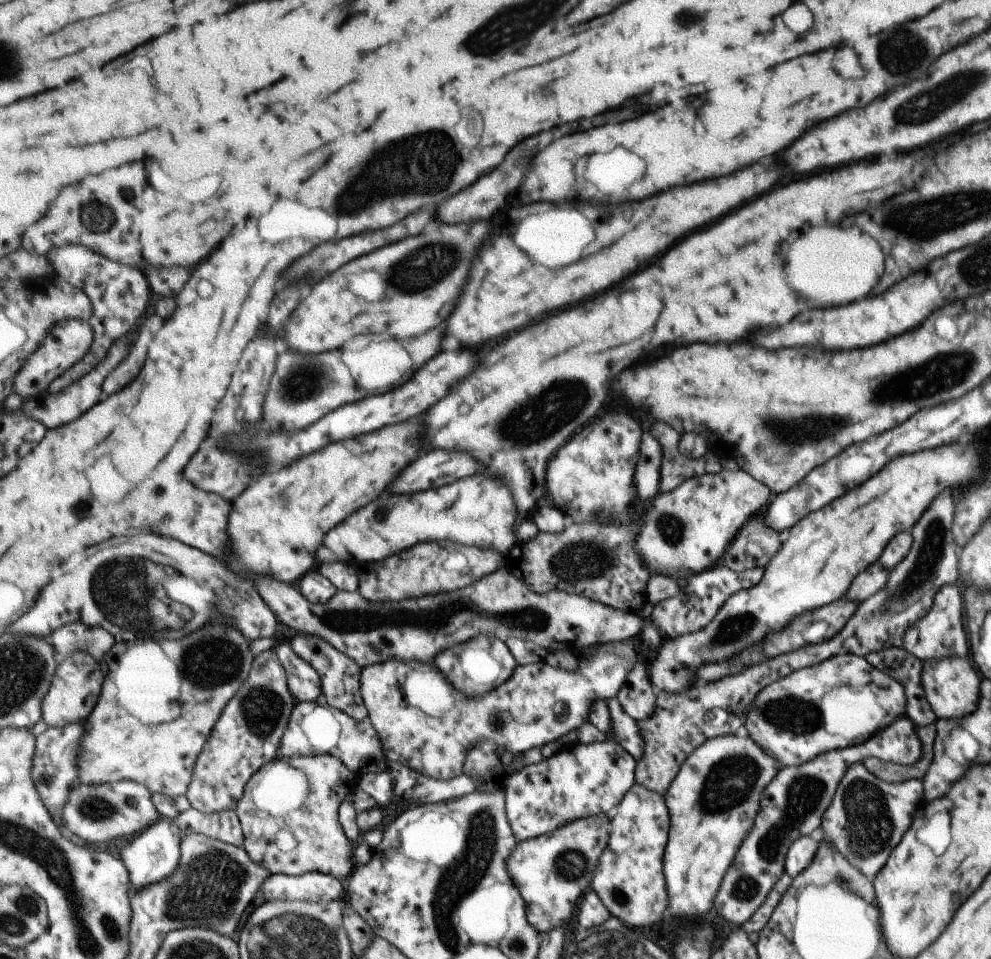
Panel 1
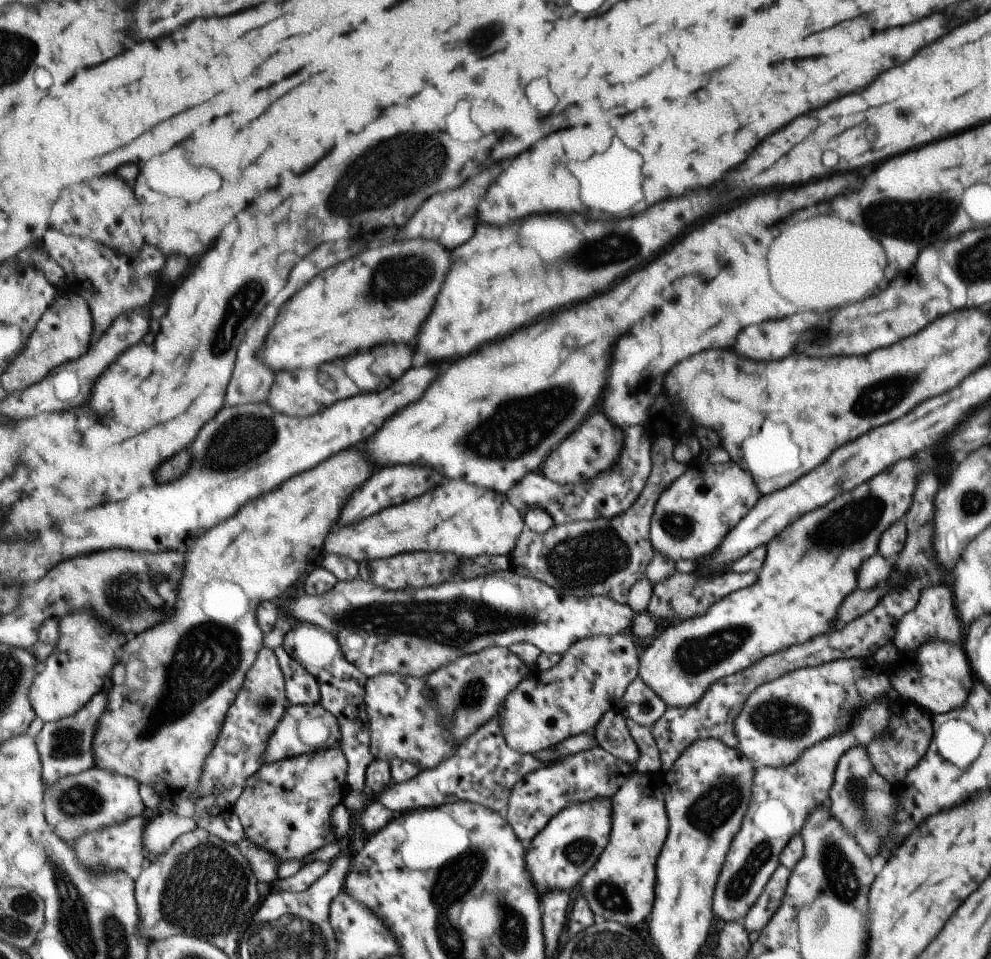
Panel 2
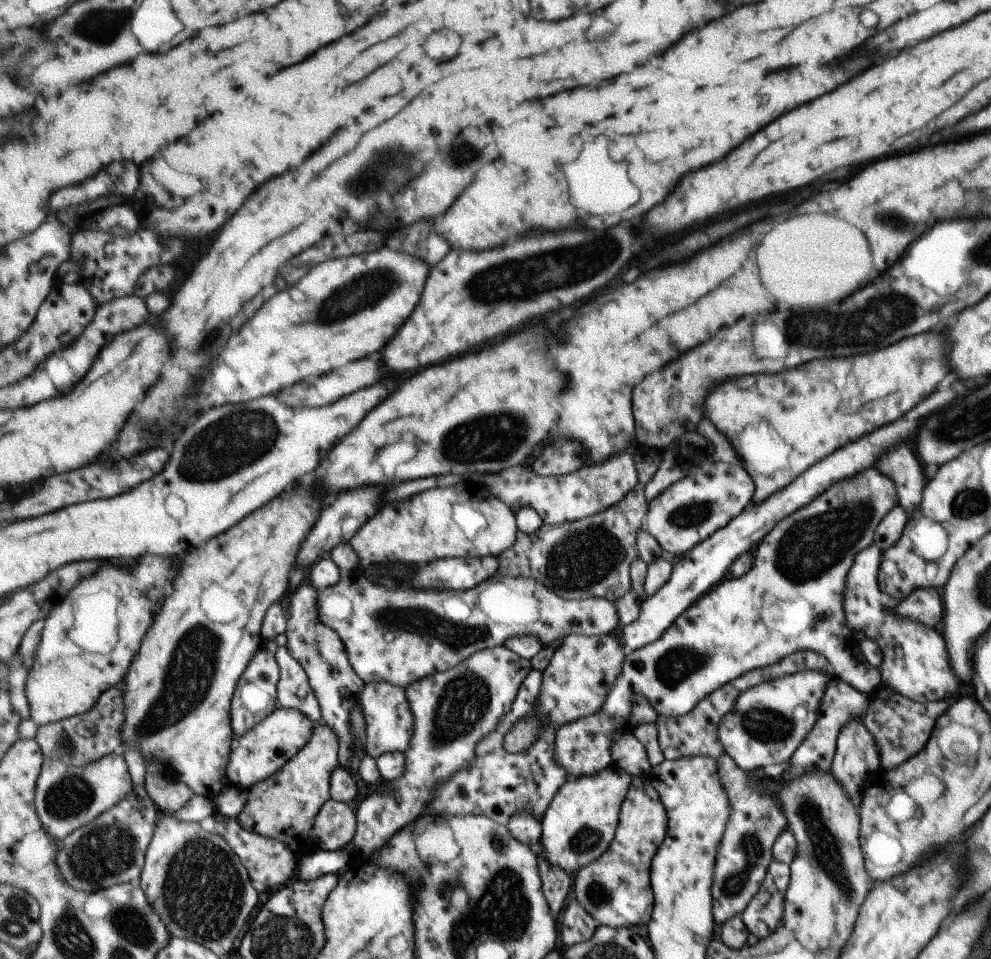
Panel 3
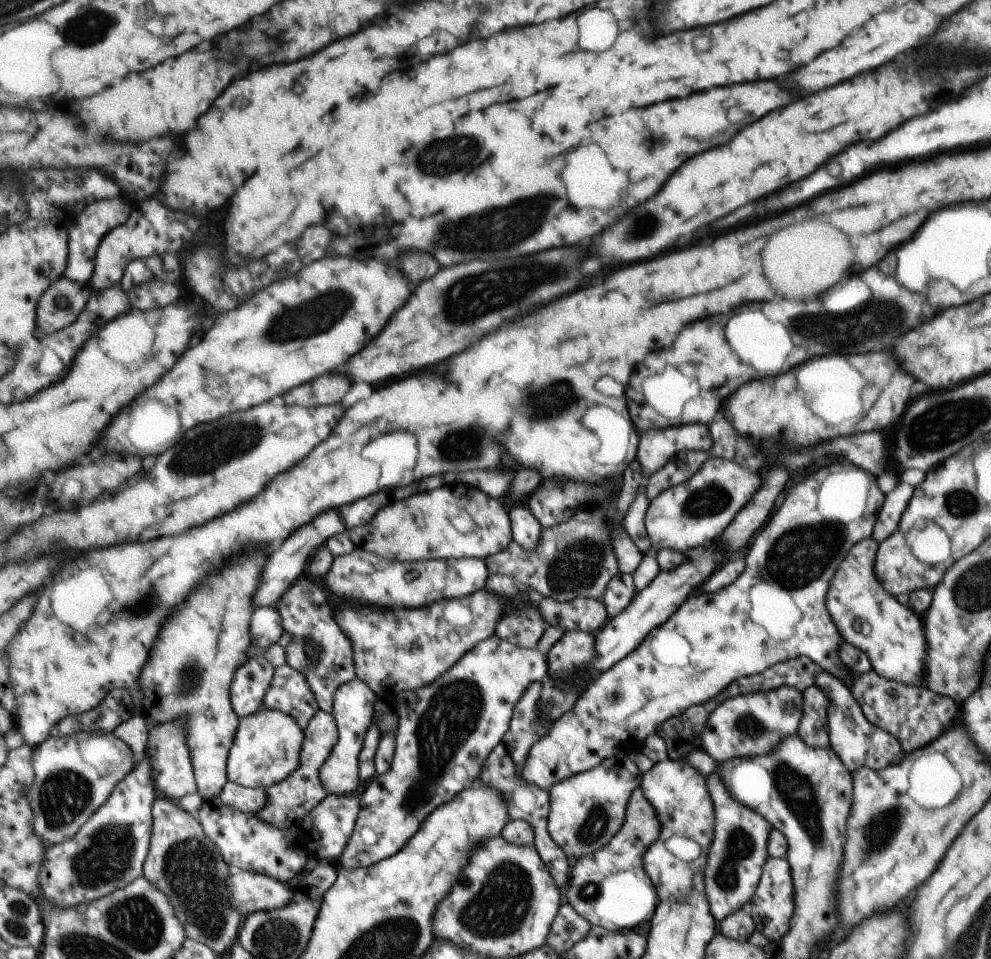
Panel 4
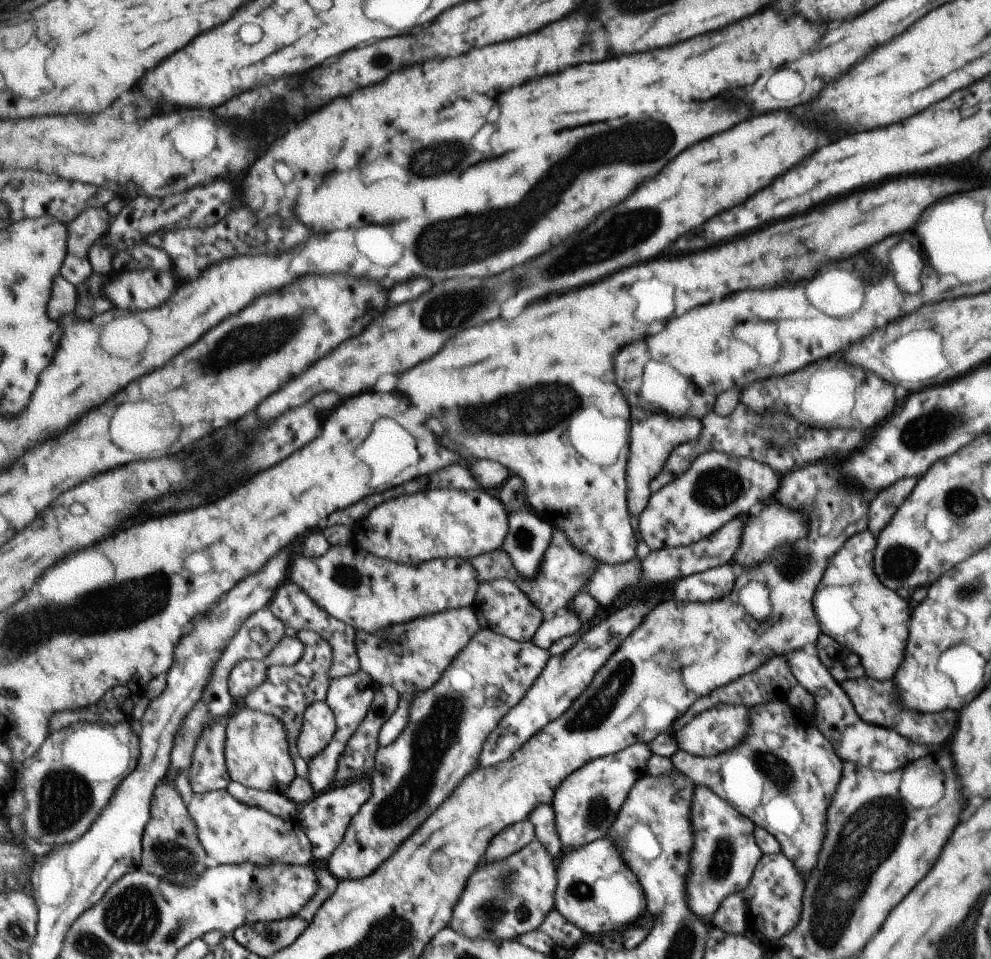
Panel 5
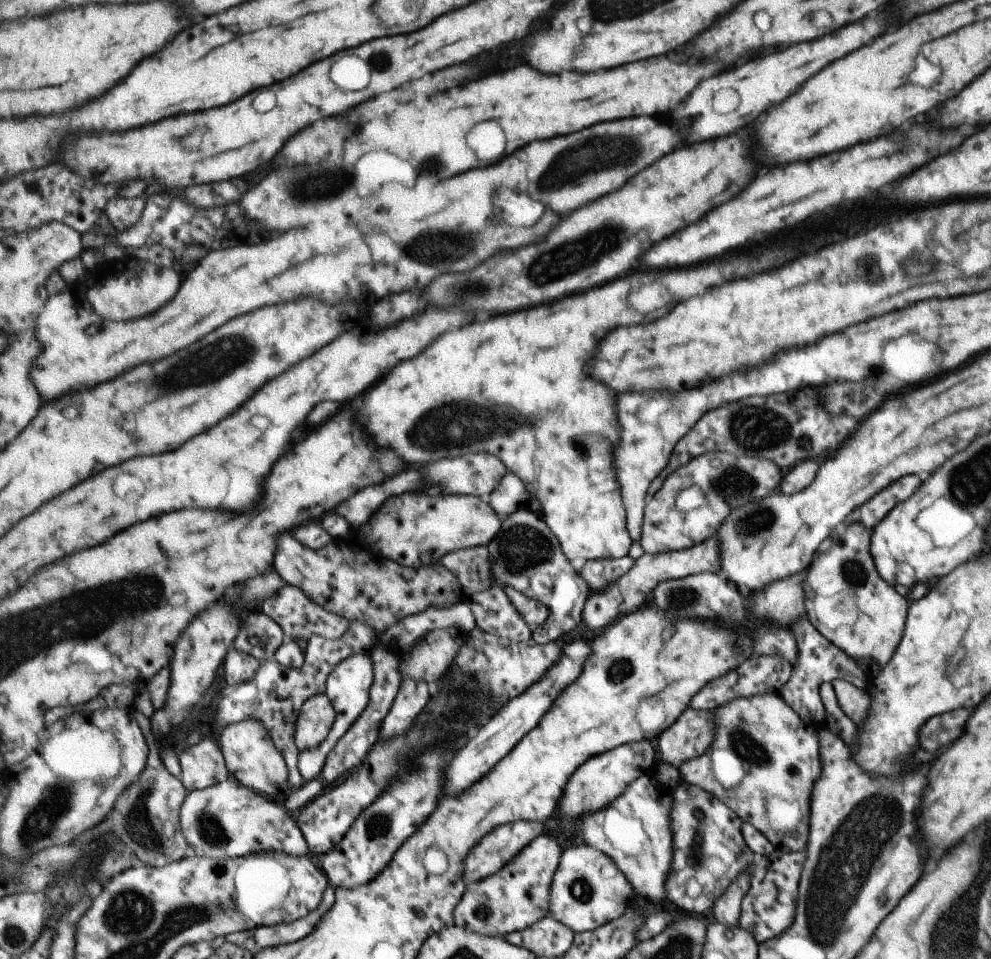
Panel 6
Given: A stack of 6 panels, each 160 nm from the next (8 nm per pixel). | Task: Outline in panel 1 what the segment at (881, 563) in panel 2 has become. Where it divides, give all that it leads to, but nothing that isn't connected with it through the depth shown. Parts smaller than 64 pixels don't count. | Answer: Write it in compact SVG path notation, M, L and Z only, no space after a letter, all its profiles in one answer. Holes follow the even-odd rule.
M875 561L865 568L865 570L859 572L852 580L853 582L845 591L843 598L852 603L859 604L885 586L887 573L884 571L881 563Z

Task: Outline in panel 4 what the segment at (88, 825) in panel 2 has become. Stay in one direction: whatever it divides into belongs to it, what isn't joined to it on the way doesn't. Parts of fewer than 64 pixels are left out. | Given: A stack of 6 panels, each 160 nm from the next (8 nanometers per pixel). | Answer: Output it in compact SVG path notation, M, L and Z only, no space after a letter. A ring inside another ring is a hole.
M85 731L69 737L49 737L34 750L36 782L29 790L34 810L33 826L47 846L71 840L84 824L109 800L117 785L133 770L132 750L113 733L87 733Z

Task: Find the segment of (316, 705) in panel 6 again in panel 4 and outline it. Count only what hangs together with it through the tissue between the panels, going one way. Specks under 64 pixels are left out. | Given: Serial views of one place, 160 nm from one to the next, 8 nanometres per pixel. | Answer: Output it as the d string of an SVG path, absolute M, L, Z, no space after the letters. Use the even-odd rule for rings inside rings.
M323 709L317 711L317 714L310 720L309 726L304 729L304 733L306 737L300 766L284 781L266 788L268 796L266 807L256 814L258 818L260 817L262 821L268 822L270 825L285 830L297 830L300 833L310 812L327 798L328 792L322 783L320 772L327 759L332 755L340 735L335 716Z

